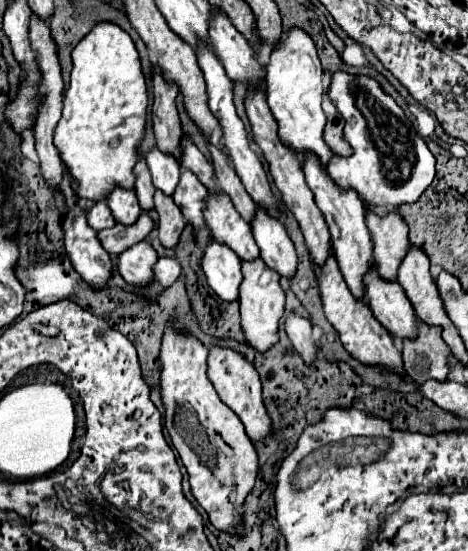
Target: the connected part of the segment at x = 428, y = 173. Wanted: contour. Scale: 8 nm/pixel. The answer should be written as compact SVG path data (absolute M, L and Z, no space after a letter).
M336 72L328 94L346 120L344 136L354 148L352 156L334 156L334 160L330 160L330 178L342 190L356 190L360 200L376 216L386 216L392 210L398 210L400 204L418 202L422 192L434 180L436 158L428 150L426 142L414 134L412 122L406 118L404 110L380 88L374 78L368 76Z

